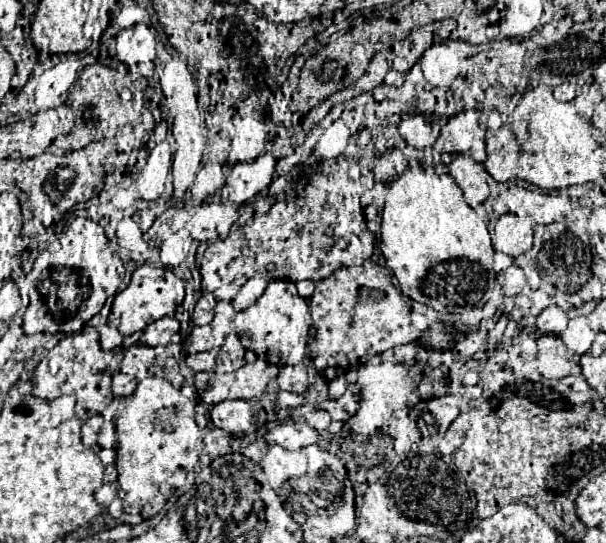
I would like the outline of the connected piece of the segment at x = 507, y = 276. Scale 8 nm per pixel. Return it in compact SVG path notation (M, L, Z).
M508 266L508 268L504 270L502 294L504 294L504 296L516 296L524 286L526 286L524 272L522 272L518 266Z

